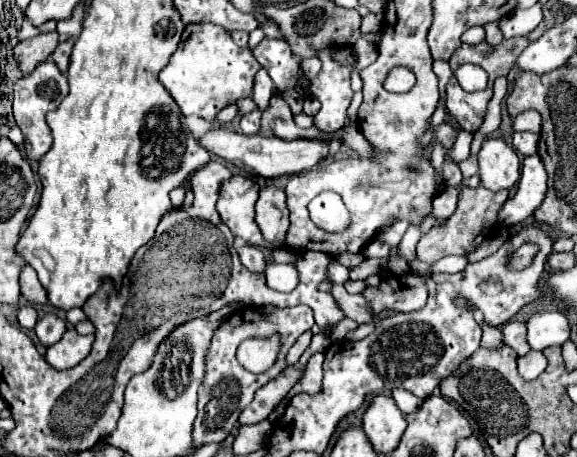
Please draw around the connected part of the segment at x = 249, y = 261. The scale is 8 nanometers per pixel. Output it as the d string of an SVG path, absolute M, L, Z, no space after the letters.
M244 245L244 247L238 249L238 255L240 255L242 265L244 265L248 271L264 271L266 263L264 263L264 253L262 253L262 249L252 247L252 245Z

